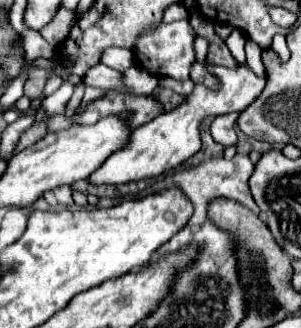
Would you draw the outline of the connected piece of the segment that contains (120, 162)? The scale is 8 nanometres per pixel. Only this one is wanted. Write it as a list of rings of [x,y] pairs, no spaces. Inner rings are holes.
[[[199,35],[195,36],[196,59],[205,65],[205,69],[209,69],[209,73],[213,73],[213,77],[217,77],[219,89],[209,89],[201,83],[195,83],[193,91],[185,97],[185,101],[179,107],[175,107],[167,113],[161,113],[153,121],[137,127],[131,135],[131,143],[125,149],[113,153],[89,177],[89,181],[93,185],[119,185],[119,183],[139,181],[145,177],[159,177],[161,173],[175,169],[177,165],[181,165],[185,159],[189,159],[191,155],[195,155],[201,149],[199,125],[203,123],[203,119],[225,115],[225,113],[235,113],[235,111],[241,113],[263,91],[265,79],[257,77],[247,65],[237,65],[235,69],[229,69],[229,67],[215,67],[215,65],[208,64],[206,62],[208,45],[205,38]]]

